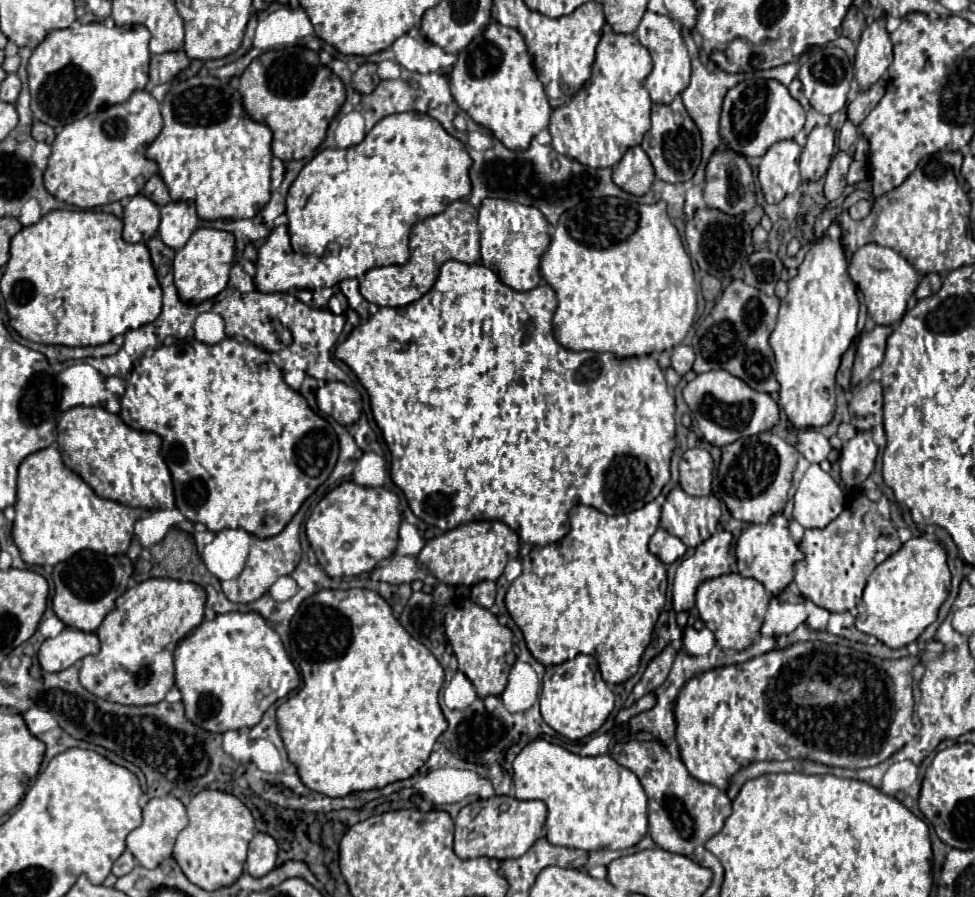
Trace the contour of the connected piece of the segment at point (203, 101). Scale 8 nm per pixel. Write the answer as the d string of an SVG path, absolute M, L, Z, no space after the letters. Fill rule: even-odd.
M191 77L175 83L161 103L163 131L149 145L147 157L159 165L159 175L165 181L173 201L193 201L197 215L205 221L215 219L251 219L269 201L271 195L271 129L253 121L241 103L241 95L227 83L215 77Z

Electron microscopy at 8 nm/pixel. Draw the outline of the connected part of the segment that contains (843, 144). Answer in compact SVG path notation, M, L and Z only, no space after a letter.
M845 121L845 125L843 125L841 131L839 131L839 143L837 143L837 147L839 147L841 151L847 151L847 149L857 141L857 135L859 135L857 127L855 127L851 121Z

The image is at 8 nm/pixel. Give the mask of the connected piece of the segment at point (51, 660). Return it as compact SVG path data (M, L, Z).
M63 629L61 635L45 639L39 649L39 665L47 673L69 669L85 655L99 653L99 639L95 633L83 633L75 629Z

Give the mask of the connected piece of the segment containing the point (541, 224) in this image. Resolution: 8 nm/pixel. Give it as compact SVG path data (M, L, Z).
M485 199L479 209L479 233L481 233L481 263L489 267L505 285L515 291L529 291L541 283L539 261L549 247L549 223L537 207L525 207L507 199Z

